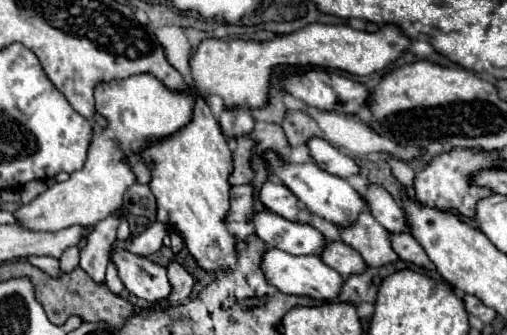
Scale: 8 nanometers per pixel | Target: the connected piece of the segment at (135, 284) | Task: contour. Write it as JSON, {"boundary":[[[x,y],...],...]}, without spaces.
{"boundary":[[[112,250],[110,262],[114,262],[120,280],[124,282],[126,290],[134,296],[154,304],[158,300],[168,298],[170,294],[170,282],[166,276],[166,268],[136,256],[128,250]]]}

